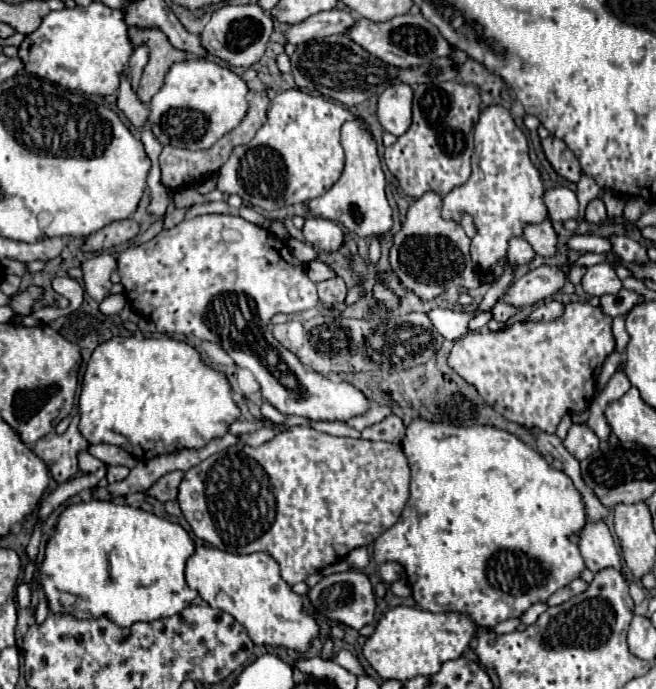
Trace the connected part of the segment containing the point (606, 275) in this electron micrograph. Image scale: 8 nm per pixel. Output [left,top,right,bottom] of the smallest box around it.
[582,263,622,297]

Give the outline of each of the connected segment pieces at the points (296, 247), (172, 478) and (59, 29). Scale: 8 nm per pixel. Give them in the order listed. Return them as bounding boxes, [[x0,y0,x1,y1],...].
[[288,239,318,263],[146,471,184,501],[18,1,134,95]]

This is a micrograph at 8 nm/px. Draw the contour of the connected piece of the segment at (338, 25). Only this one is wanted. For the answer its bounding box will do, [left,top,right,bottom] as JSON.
[284,9,356,45]

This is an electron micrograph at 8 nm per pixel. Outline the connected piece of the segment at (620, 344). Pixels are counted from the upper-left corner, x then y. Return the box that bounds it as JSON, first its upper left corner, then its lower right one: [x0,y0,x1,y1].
[612,317,630,353]

